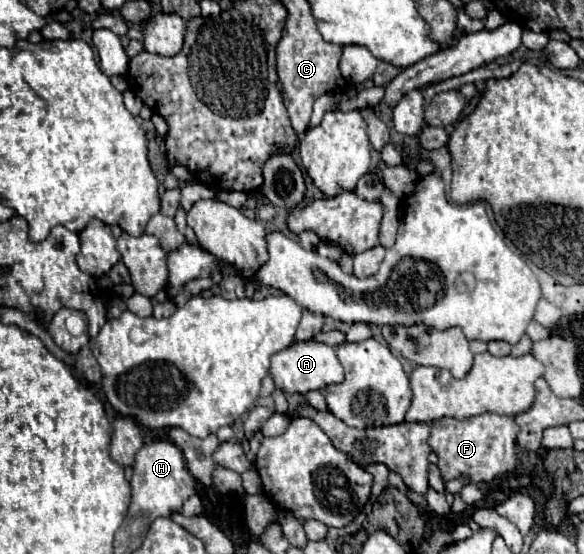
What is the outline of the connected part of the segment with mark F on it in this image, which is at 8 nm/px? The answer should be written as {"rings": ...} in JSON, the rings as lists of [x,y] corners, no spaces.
{"rings":[[[482,413],[468,419],[438,419],[432,423],[430,447],[438,453],[440,473],[444,481],[450,481],[458,475],[470,475],[470,483],[478,485],[482,481],[490,483],[496,477],[512,471],[516,467],[516,435],[518,425],[508,415]]]}

